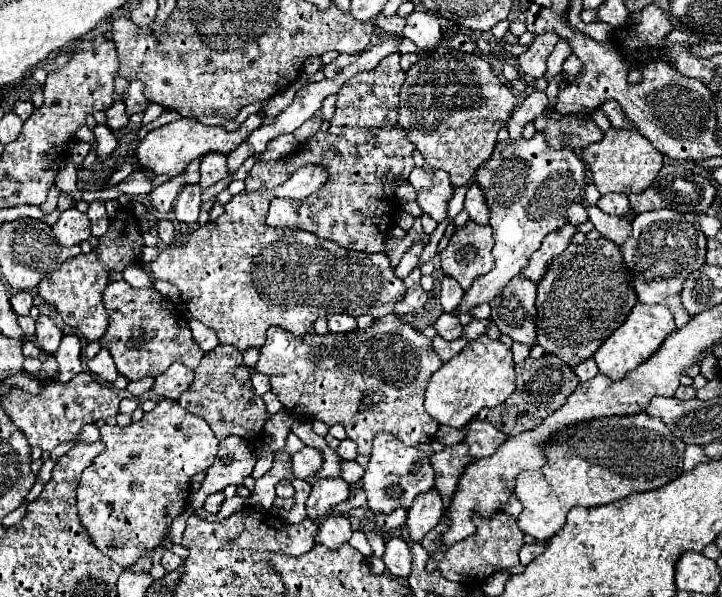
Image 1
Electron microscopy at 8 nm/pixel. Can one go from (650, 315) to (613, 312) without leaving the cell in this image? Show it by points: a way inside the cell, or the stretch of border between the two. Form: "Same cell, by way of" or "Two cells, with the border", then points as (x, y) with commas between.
Two cells, with the border (593, 358), (596, 350), (603, 346), (604, 342), (626, 321), (632, 308), (639, 303)

